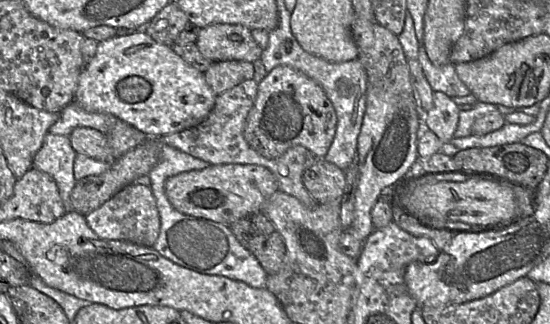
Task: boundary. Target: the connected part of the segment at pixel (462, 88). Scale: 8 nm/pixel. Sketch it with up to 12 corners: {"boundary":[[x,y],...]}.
{"boundary":[[422,35],[417,59],[432,90],[450,98],[469,95],[452,62],[435,66]]}

